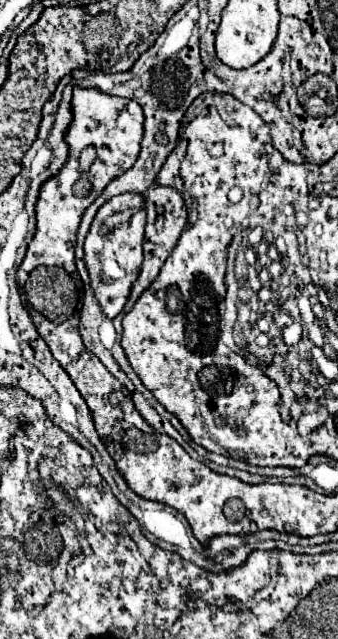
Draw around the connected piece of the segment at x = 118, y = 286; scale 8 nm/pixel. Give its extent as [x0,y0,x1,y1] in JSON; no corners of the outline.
[84,193,146,318]

